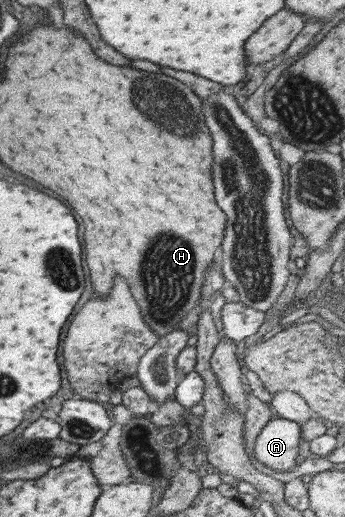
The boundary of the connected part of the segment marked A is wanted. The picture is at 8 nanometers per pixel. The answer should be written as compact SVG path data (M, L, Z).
M273 416L254 440L253 457L266 468L286 472L298 465L300 426Z

